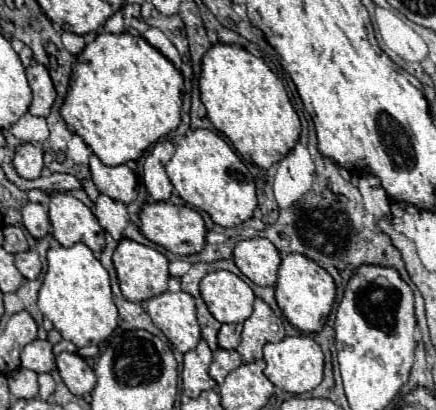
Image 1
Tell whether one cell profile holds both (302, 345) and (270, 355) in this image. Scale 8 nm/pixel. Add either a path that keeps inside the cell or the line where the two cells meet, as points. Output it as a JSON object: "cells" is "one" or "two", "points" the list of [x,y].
{"cells":"one","points":[[269,352]]}

